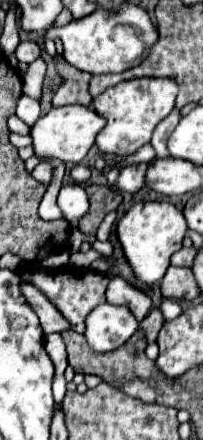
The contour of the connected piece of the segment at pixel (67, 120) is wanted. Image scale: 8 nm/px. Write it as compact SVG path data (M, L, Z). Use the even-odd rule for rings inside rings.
M85 105L53 107L31 129L35 155L39 155L39 157L51 157L51 159L61 159L61 161L73 163L73 165L75 163L81 163L83 157L93 147L97 133L103 127L105 127L105 119L101 115L97 115L97 111L93 111L93 107L85 107Z

